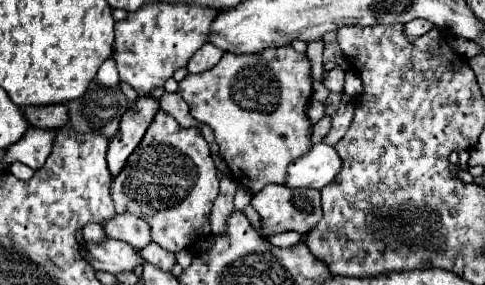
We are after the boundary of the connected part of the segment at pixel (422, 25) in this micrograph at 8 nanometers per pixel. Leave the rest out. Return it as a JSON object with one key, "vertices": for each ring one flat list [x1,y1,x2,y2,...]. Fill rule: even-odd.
{"vertices":[[415,20,415,22,409,22,409,24,405,24,405,36,409,38,409,40,417,40,419,36,423,36,427,30,431,30,433,28,433,24,431,22,427,22,427,20]]}

